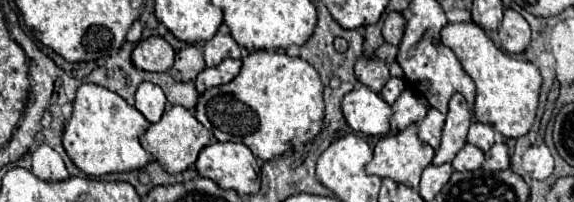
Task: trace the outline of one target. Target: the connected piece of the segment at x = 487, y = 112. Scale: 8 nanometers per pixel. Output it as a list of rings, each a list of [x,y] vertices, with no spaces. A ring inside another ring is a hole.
[[[473,21],[467,23],[449,23],[441,29],[441,43],[447,45],[457,59],[461,61],[463,69],[477,85],[477,99],[475,99],[475,119],[491,125],[505,137],[521,137],[525,135],[537,113],[539,105],[539,87],[541,87],[541,73],[529,61],[513,59],[511,55],[503,53],[495,47],[495,43],[487,37],[479,25]]]

